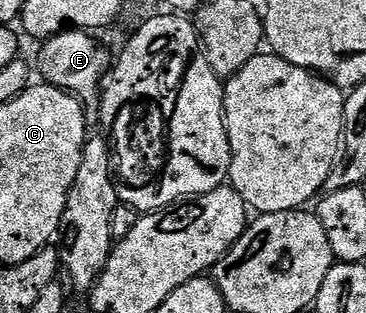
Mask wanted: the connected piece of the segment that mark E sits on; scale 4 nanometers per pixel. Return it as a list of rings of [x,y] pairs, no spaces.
[[[70,29],[47,38],[38,55],[38,67],[41,77],[47,84],[65,89],[77,96],[83,103],[87,122],[94,122],[101,112],[101,94],[99,91],[109,74],[112,65],[112,53],[87,30]]]

